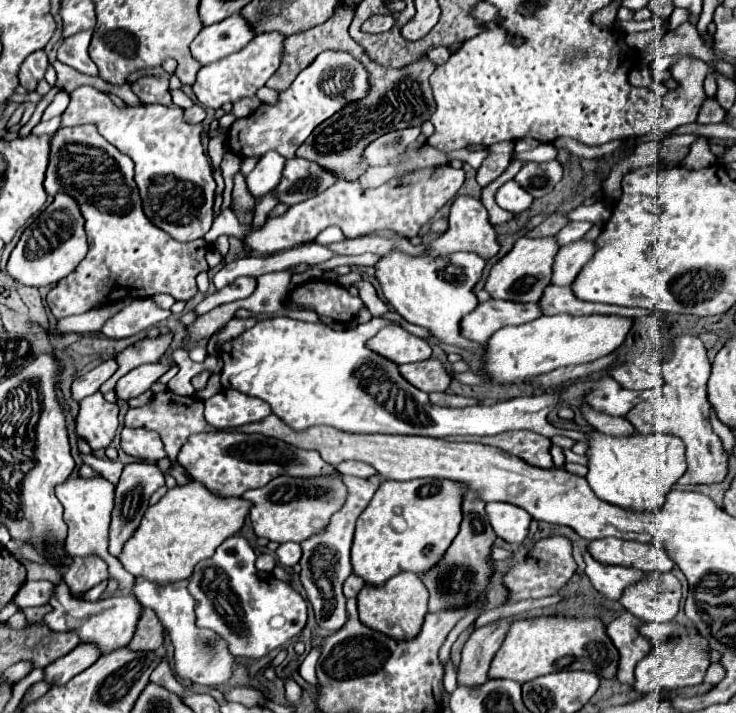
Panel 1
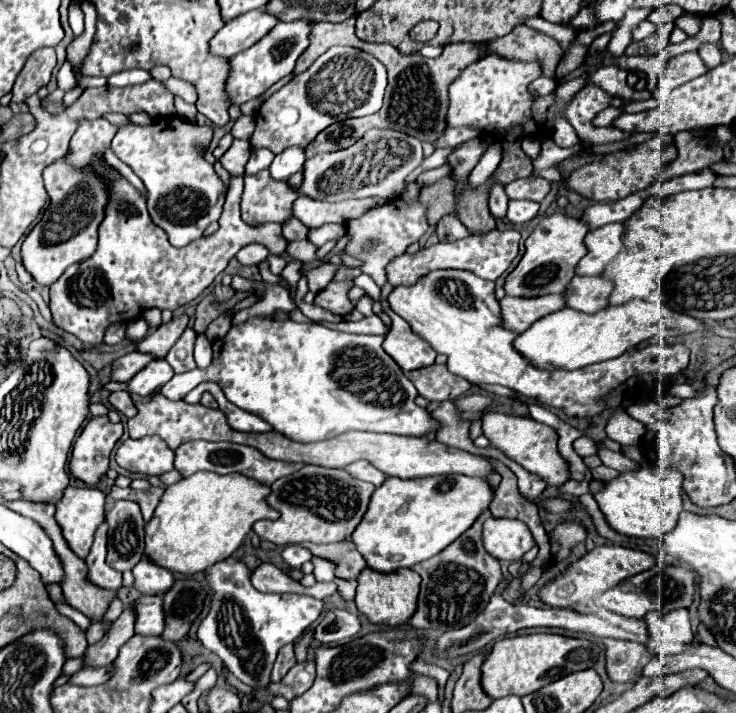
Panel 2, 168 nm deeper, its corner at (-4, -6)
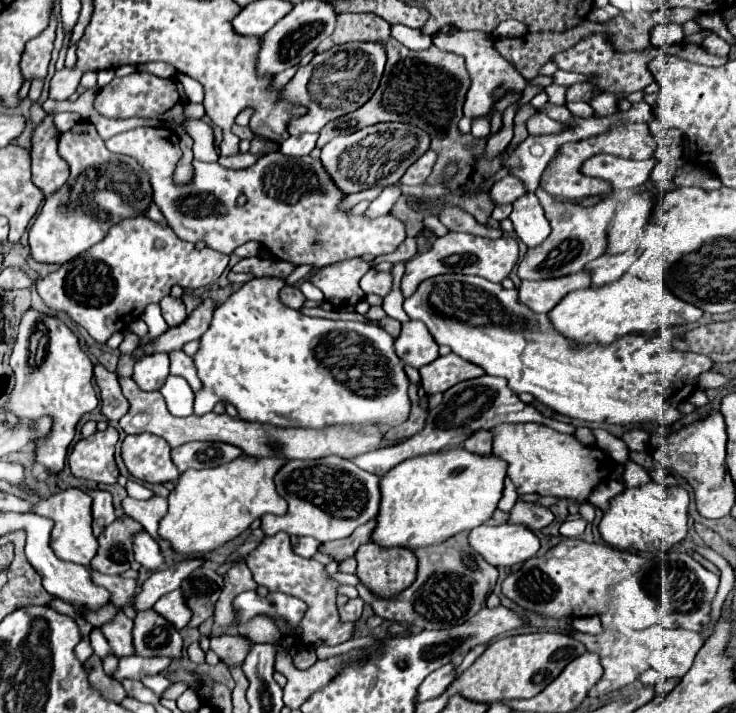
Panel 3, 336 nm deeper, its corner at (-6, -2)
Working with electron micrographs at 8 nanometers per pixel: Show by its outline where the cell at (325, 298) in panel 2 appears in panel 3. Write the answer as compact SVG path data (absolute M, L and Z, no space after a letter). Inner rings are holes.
M350 258L330 264L316 272L310 282L322 290L324 300L336 308L356 304L364 298L358 282L370 270L370 264L362 258Z

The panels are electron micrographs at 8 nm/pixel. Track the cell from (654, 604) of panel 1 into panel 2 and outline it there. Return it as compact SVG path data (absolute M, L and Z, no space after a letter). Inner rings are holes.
M688 610L658 614L650 612L646 616L648 624L648 642L646 648L654 656L674 656L684 652L692 642L692 630L688 622Z

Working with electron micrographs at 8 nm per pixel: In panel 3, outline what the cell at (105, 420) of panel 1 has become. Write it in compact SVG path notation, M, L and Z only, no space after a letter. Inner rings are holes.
M114 426L96 430L92 436L78 440L68 456L72 474L98 484L114 484L118 478L118 466L114 462L116 442L118 430Z

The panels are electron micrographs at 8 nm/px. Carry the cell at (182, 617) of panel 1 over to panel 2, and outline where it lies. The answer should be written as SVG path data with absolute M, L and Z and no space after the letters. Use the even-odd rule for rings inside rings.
M142 558L134 572L134 586L140 590L140 594L148 594L148 596L156 596L156 594L166 594L170 590L172 584L172 572L154 564L150 558Z

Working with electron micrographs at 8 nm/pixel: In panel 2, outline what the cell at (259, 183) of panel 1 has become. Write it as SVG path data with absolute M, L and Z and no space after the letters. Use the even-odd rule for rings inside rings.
M290 146L284 152L276 154L274 162L270 164L270 174L274 176L274 180L288 180L292 174L302 170L304 162L306 162L304 148Z

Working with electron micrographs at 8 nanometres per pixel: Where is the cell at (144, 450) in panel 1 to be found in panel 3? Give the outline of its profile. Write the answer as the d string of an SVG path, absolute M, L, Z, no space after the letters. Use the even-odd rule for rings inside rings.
M152 434L126 436L122 442L122 460L134 478L154 484L176 480L180 476L170 458L170 444Z

